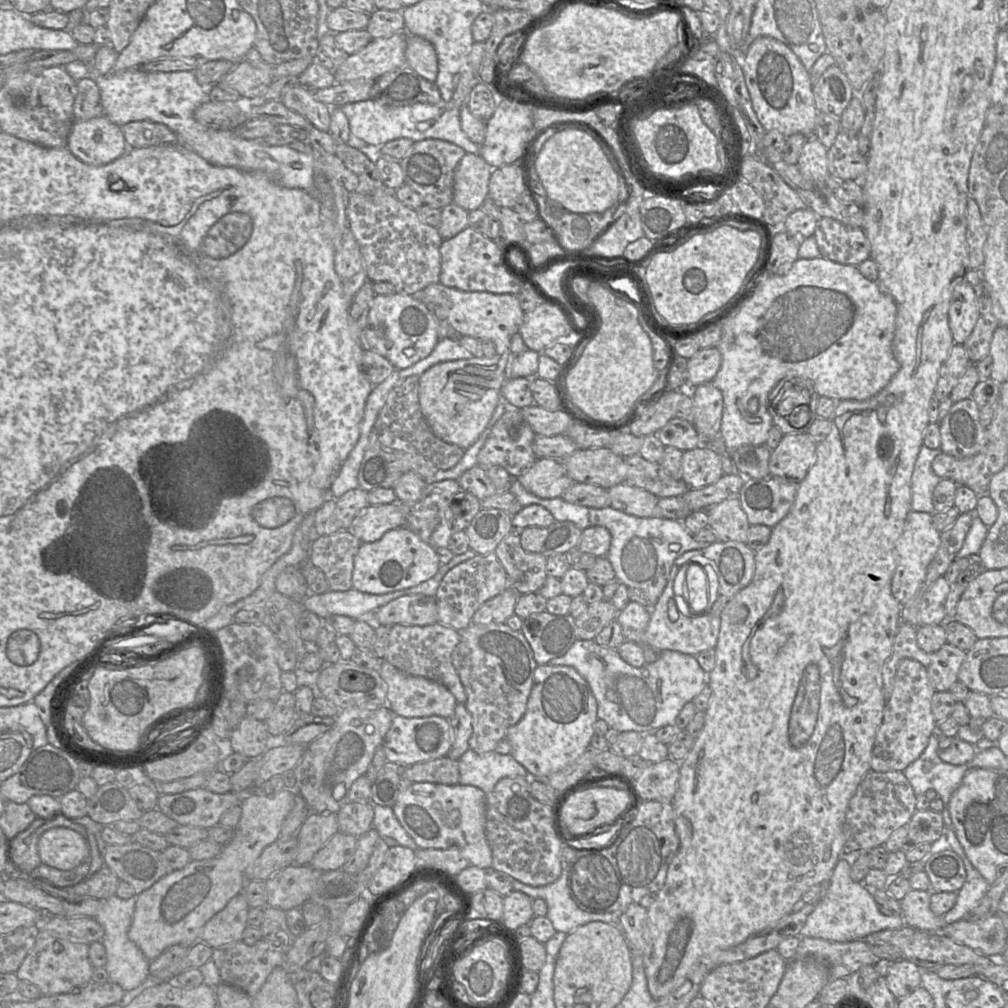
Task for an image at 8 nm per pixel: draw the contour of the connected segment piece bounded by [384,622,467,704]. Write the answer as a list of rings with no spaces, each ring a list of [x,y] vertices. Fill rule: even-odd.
[[[439,622],[425,626],[394,624],[390,628],[384,659],[405,674],[442,684],[454,695],[457,703],[465,704],[467,695],[452,663],[452,653],[459,641],[459,631]]]

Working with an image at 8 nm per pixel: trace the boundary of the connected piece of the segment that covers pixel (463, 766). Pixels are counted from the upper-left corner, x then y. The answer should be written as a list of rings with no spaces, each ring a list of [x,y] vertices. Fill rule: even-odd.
[[[469,748],[458,763],[459,784],[475,786],[485,794],[489,794],[503,778],[528,776],[528,771],[511,754],[495,751],[477,753]]]

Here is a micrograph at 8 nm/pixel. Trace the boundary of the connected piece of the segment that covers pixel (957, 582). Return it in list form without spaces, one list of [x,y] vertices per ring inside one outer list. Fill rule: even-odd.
[[[979,554],[955,558],[944,574],[948,584],[949,593],[945,602],[947,619],[953,618],[957,604],[968,584],[986,570]]]

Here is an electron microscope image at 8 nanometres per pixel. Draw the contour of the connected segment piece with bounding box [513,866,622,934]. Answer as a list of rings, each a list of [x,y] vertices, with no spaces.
[[[563,866],[560,877],[551,884],[534,887],[513,879],[513,890],[523,892],[532,899],[543,899],[548,907],[547,917],[557,932],[570,934],[577,928],[593,921],[619,927],[622,912],[591,913],[579,909],[570,899],[568,879],[568,867]]]

